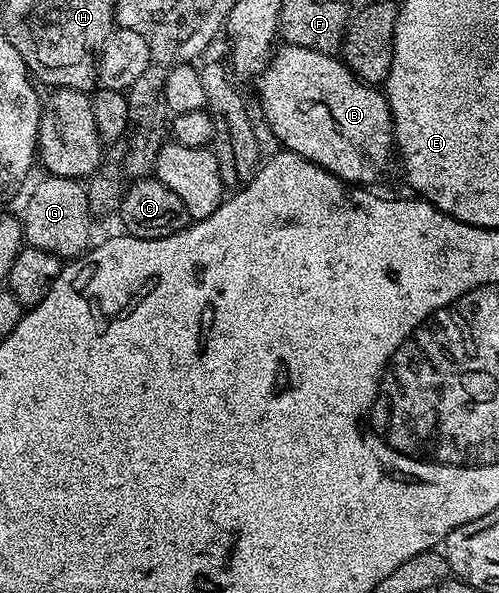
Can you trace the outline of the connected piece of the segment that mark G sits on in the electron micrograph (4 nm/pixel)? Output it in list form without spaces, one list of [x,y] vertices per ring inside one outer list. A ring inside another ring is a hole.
[[[48,175],[32,191],[22,214],[22,239],[27,246],[46,249],[72,261],[89,250],[88,243],[88,193],[83,182]]]

